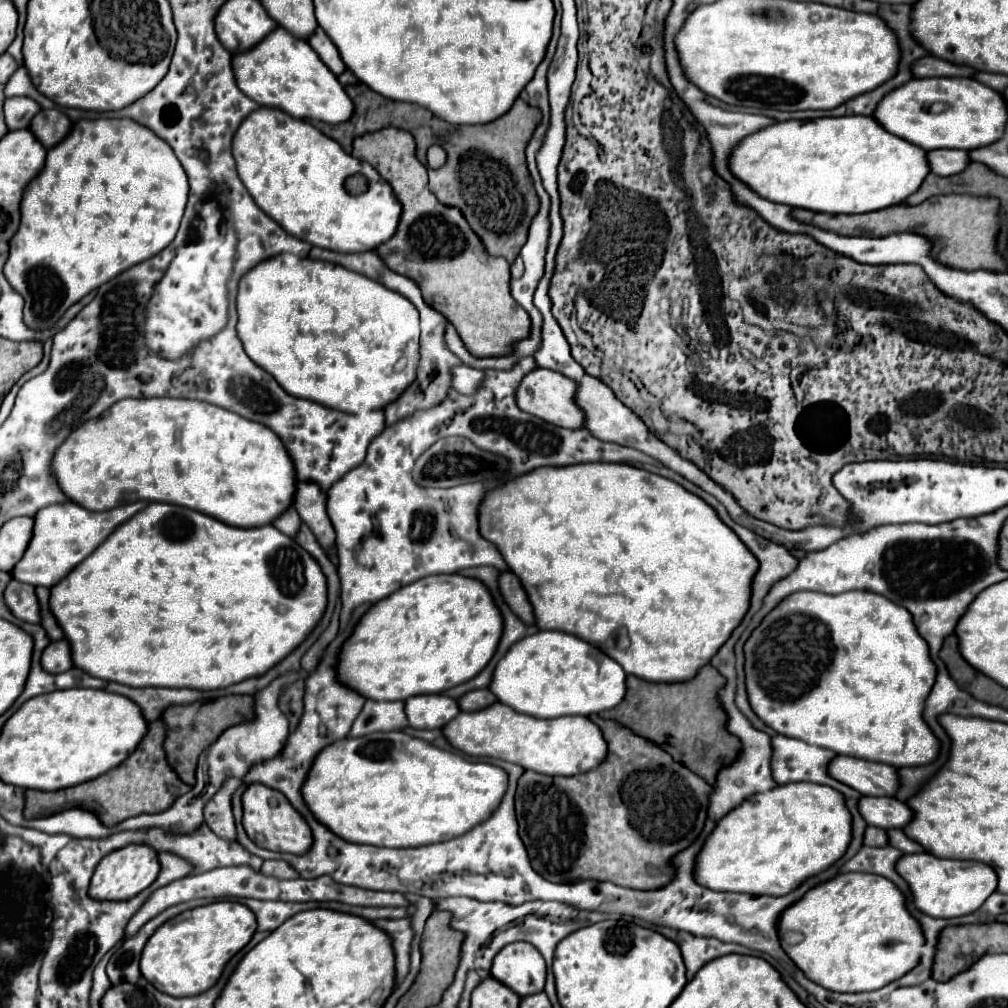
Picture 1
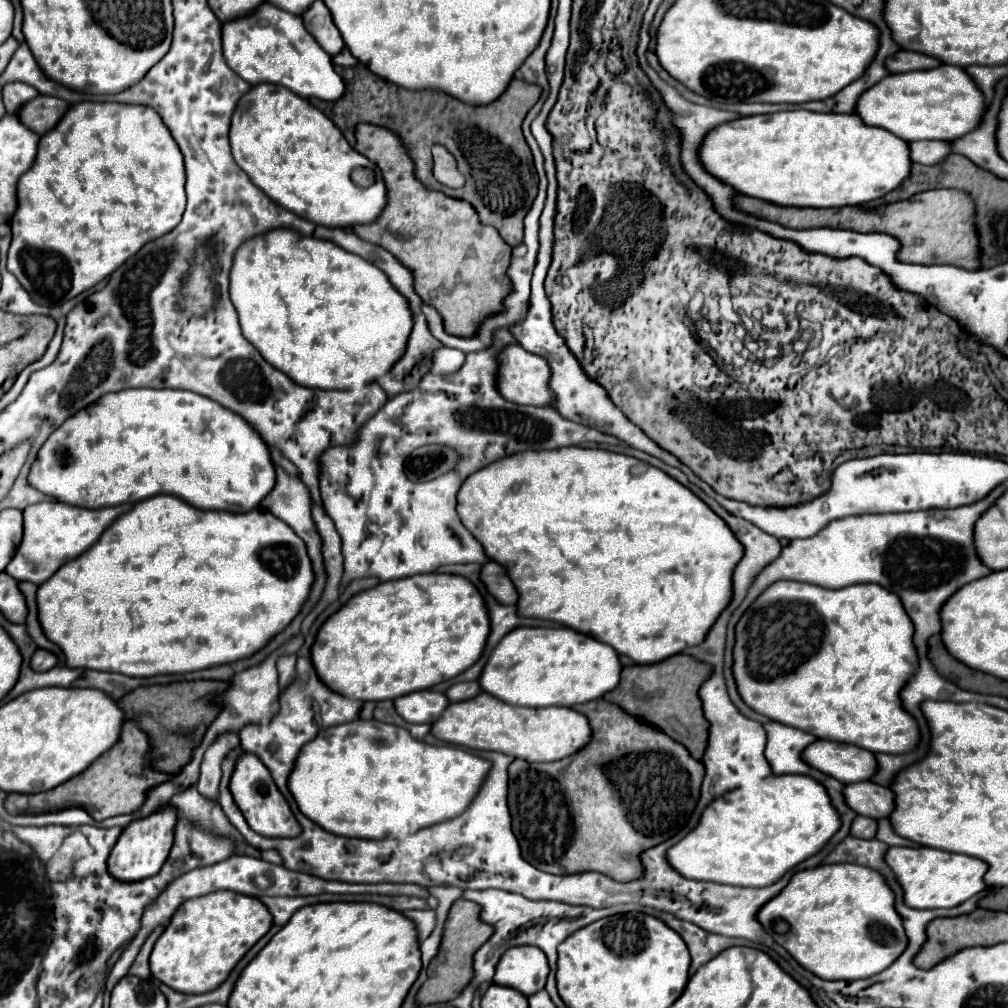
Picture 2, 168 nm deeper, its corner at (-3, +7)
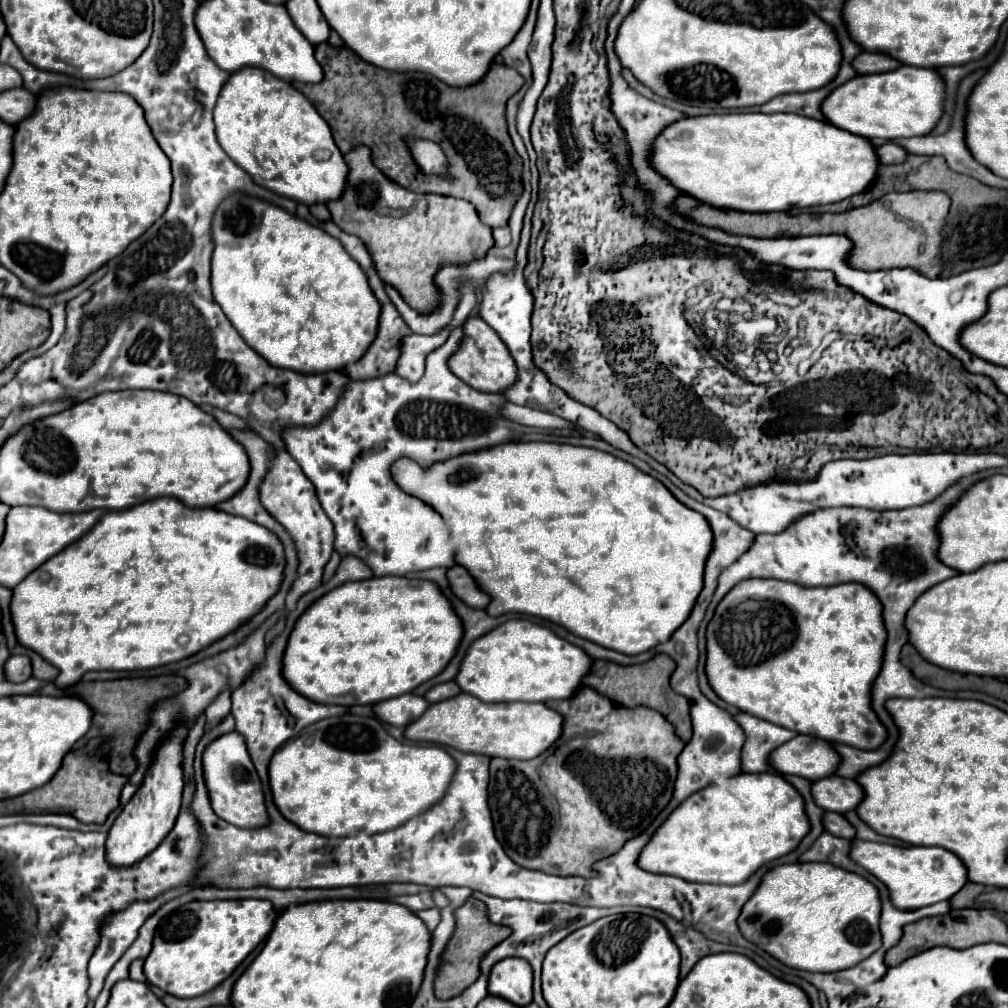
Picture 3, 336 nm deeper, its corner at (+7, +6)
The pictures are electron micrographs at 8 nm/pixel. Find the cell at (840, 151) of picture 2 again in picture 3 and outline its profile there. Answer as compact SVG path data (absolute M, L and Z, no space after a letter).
M727 113L727 115L705 115L705 117L687 117L683 121L677 121L675 125L669 125L655 141L653 145L653 165L659 173L663 173L663 177L667 177L675 187L683 189L683 193L693 195L695 199L709 203L713 207L721 207L721 209L737 209L737 211L749 211L749 213L769 213L769 211L789 211L793 207L813 207L813 205L829 205L829 203L837 203L843 201L851 195L857 195L861 191L865 191L877 177L877 169L879 169L879 157L875 153L873 143L867 137L861 135L853 135L845 129L835 127L829 121L817 121L811 117L799 117L795 113Z

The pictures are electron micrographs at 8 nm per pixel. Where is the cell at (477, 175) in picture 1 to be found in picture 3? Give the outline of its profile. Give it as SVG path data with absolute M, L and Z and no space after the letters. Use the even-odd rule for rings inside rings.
M329 43L315 47L315 57L323 67L325 79L319 85L295 85L319 111L319 115L327 121L333 131L333 139L337 147L347 153L351 147L367 145L373 151L373 163L395 183L403 185L415 193L439 193L457 199L469 201L481 219L483 225L495 229L505 227L517 199L523 193L523 161L517 155L505 119L505 107L509 97L513 97L523 87L523 77L515 73L515 69L507 69L505 65L493 63L489 73L475 85L465 89L453 89L443 85L431 75L425 73L391 73L385 69L375 69L373 65L361 61L353 51L347 47L339 49L331 47ZM409 137L413 139L429 139L441 145L449 161L449 175L451 179L443 179L437 175L425 175L419 171L417 163L411 157Z

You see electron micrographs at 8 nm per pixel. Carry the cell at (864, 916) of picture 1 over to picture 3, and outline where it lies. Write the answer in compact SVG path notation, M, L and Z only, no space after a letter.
M793 863L771 869L751 901L745 903L737 923L745 939L753 941L787 967L809 973L835 973L859 965L881 947L879 931L881 901L877 887L857 873L827 863Z

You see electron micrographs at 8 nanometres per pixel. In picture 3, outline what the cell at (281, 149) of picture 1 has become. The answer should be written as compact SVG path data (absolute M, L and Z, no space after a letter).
M247 69L247 73L235 73L225 83L213 113L215 113L215 129L219 145L243 171L251 175L251 179L257 185L271 189L281 197L289 197L297 203L303 203L307 207L315 203L337 201L343 195L349 175L349 167L343 159L343 153L333 141L329 125L313 109L307 97L301 95L297 89L293 89L293 85L283 85L283 81L275 81L271 73L259 73L259 69Z

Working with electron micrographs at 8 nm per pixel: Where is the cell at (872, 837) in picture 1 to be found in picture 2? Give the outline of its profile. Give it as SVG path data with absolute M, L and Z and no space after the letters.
M857 816L851 824L851 834L857 838L867 838L867 840L873 838L873 836L865 836L861 832L873 832L875 834L877 832L877 820L869 820L867 816Z

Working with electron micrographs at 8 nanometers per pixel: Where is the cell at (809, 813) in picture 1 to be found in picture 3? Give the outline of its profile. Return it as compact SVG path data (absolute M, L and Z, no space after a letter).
M741 773L687 797L645 845L639 867L689 882L739 885L765 863L791 853L809 831L805 801L789 781L775 773Z

